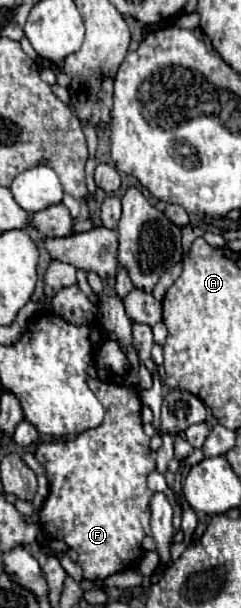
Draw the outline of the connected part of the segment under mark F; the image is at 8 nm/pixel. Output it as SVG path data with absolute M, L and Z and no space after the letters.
M87 379L87 385L105 407L105 419L99 427L79 433L71 441L43 441L35 449L35 457L45 465L49 479L49 497L41 509L41 527L53 537L77 551L77 563L83 567L85 579L105 579L135 563L141 555L143 537L151 535L151 499L153 491L147 487L147 475L155 469L155 451L149 449L149 437L141 423L141 397L131 385L105 383L101 379Z

